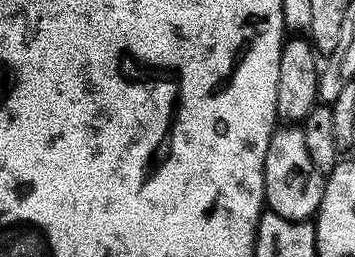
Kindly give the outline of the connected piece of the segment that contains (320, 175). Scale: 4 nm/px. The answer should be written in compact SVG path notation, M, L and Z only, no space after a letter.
M280 126L272 133L264 163L264 202L267 211L291 220L311 221L320 211L325 173L314 166L306 151L306 134L300 126Z

